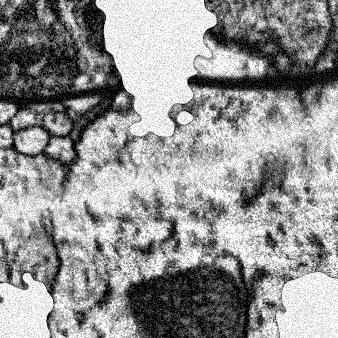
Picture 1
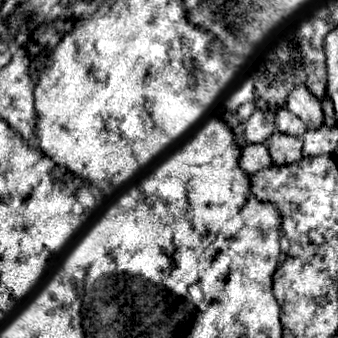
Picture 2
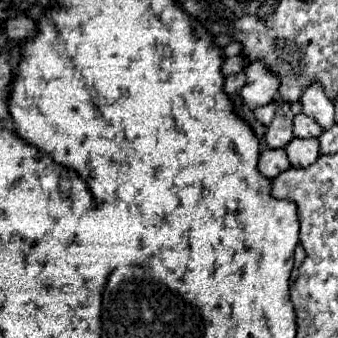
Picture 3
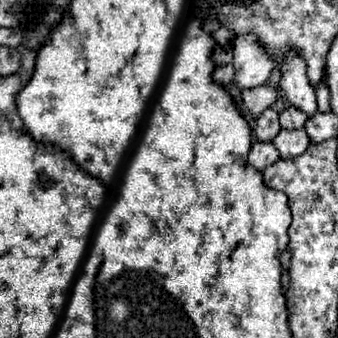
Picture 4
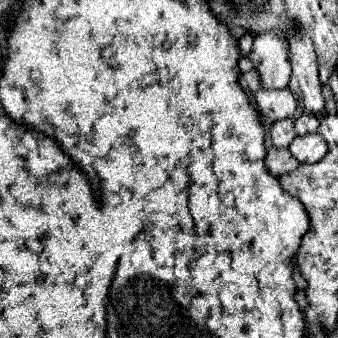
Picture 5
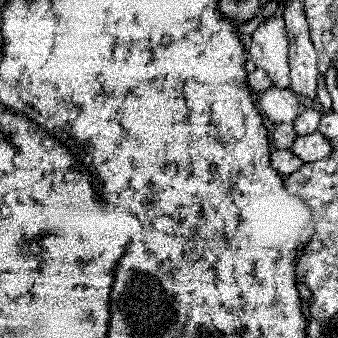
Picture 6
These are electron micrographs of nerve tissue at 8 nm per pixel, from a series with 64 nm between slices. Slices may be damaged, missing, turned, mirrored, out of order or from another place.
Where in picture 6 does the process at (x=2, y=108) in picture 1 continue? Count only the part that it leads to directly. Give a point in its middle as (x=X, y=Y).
(x=302, y=57)

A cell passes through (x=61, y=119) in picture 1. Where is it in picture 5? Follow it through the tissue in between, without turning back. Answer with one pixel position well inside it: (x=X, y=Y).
(x=282, y=133)

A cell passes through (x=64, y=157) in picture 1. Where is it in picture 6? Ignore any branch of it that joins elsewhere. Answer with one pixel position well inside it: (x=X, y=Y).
(x=283, y=162)

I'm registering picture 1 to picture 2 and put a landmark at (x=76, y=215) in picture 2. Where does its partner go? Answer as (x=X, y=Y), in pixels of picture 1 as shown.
(x=289, y=196)

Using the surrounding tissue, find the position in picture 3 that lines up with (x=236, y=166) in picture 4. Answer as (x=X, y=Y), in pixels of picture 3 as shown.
(x=247, y=172)

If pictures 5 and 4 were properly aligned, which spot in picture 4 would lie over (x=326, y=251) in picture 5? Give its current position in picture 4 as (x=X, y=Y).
(x=315, y=245)

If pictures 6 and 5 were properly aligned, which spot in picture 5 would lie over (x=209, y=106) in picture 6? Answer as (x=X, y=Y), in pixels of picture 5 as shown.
(x=209, y=106)

